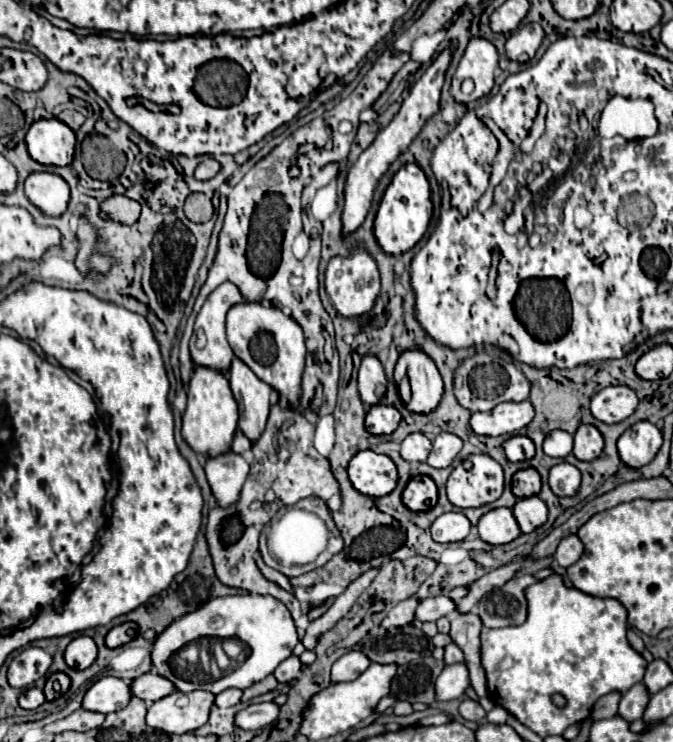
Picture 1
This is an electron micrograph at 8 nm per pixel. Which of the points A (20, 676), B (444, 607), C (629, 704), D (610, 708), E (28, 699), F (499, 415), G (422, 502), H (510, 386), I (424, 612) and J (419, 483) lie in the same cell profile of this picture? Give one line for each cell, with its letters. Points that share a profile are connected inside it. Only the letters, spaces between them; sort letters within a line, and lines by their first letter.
A
B I
C
D
E
F
G J
H

